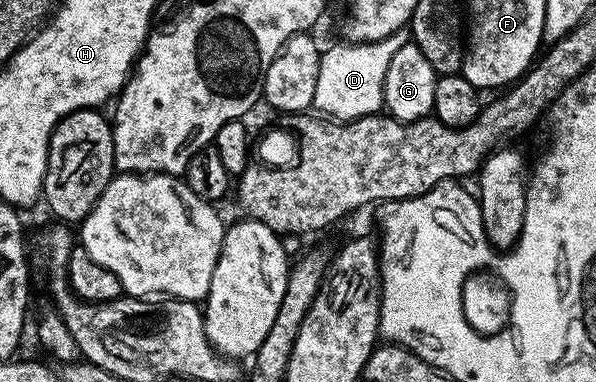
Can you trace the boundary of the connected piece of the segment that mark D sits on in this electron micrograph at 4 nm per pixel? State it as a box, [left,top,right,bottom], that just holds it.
[313,28,409,122]

